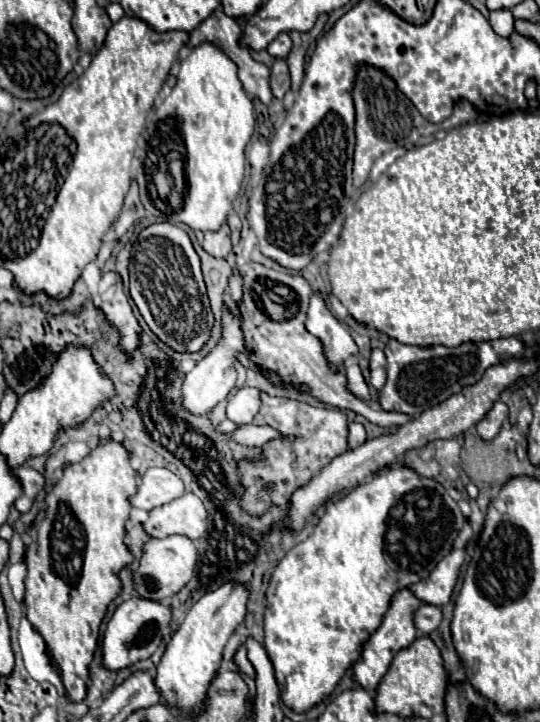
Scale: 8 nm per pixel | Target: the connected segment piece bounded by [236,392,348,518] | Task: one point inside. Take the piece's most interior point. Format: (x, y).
(310, 437)

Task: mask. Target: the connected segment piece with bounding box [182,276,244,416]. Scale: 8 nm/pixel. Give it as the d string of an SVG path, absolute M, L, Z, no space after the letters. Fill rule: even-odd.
M240 276L230 278L230 292L226 296L224 308L230 310L224 314L224 324L222 324L222 344L218 344L204 360L200 360L190 374L186 374L184 384L182 384L182 408L188 410L194 416L204 416L212 412L222 400L228 398L230 390L234 388L236 382L236 370L234 370L234 360L236 354L244 350L244 338L240 330L240 312L238 312L238 302L242 296L242 280Z

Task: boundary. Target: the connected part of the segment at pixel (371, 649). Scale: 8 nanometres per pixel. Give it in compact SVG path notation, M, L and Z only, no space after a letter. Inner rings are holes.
M408 588L396 592L396 596L392 598L392 604L380 624L380 628L368 638L368 642L362 646L362 652L360 652L360 660L356 660L352 664L352 680L364 688L364 690L374 690L378 686L378 682L382 680L382 676L386 674L390 662L394 660L394 656L408 648L414 640L416 640L416 628L412 624L412 614L414 610L420 606L420 600L416 600L416 596L412 596L412 592L408 592Z

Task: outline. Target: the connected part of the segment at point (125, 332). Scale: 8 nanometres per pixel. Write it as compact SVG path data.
M108 272L102 276L98 284L98 292L94 294L94 306L104 312L108 324L120 334L118 348L132 358L134 352L142 346L142 328L132 314L128 298L124 294L124 284L118 272Z

